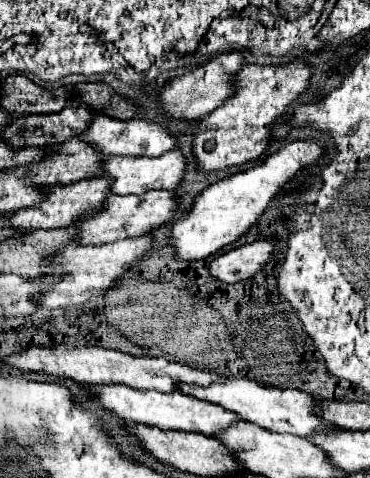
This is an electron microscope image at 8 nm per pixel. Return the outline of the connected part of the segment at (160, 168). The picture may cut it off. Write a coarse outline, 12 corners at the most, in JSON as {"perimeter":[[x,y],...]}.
{"perimeter":[[179,149],[161,157],[107,157],[117,195],[175,191],[187,171]]}

